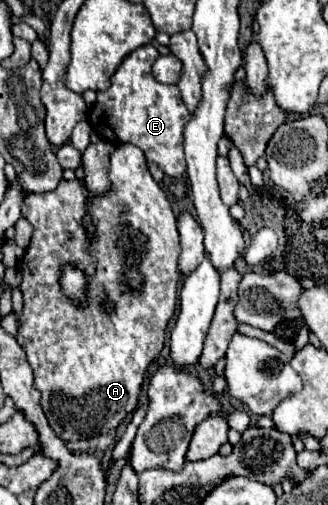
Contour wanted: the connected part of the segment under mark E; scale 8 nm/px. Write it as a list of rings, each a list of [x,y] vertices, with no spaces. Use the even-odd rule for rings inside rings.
[[[145,44],[133,50],[111,76],[111,86],[97,92],[97,102],[87,114],[93,130],[113,144],[135,144],[145,152],[147,162],[157,164],[169,178],[187,178],[185,154],[183,154],[183,128],[189,122],[189,112],[181,100],[159,100],[159,90],[165,90],[153,74],[151,66],[159,52],[153,44]]]

